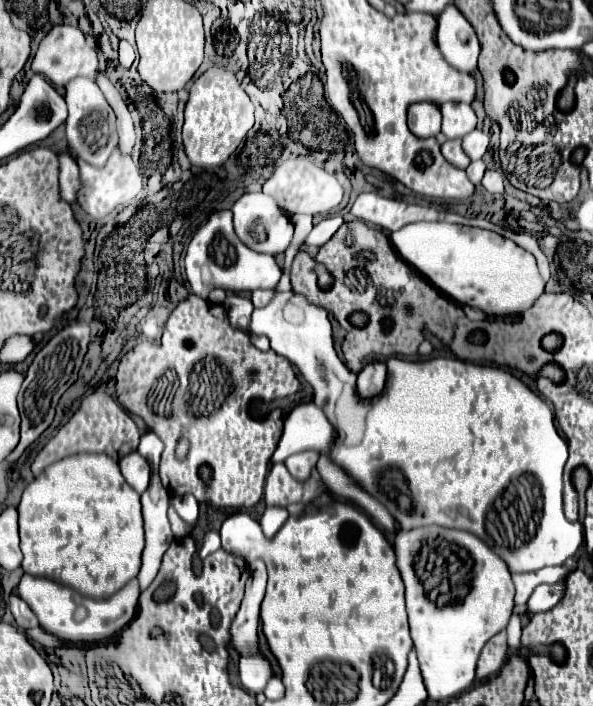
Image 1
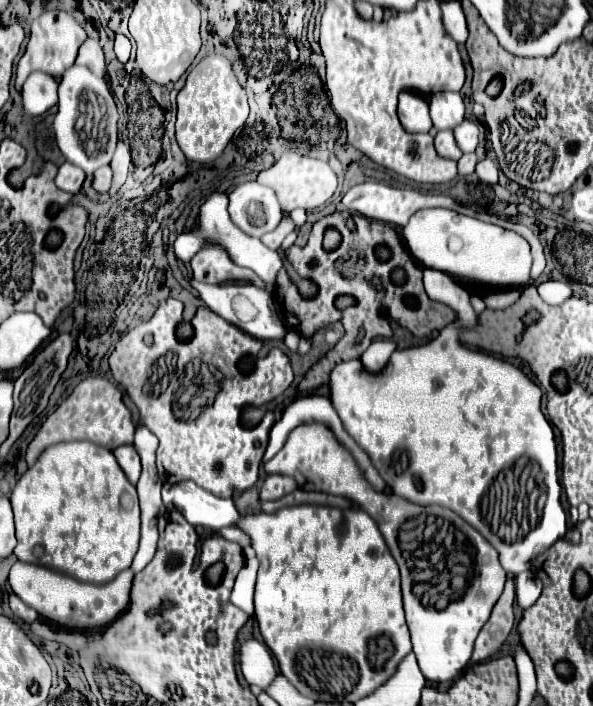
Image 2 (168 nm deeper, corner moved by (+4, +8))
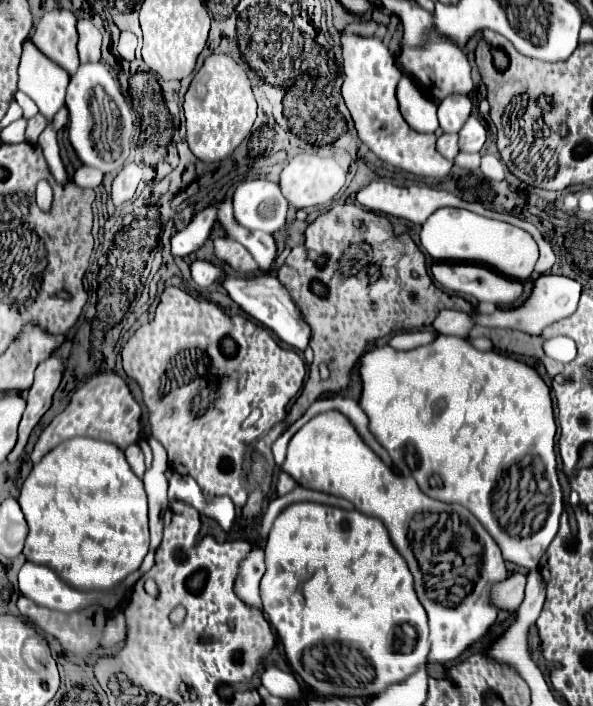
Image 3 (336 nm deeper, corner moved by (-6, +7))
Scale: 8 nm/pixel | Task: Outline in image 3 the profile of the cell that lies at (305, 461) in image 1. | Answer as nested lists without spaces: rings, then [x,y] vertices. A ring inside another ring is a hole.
[[[326,411],[316,415],[312,421],[308,421],[292,437],[282,469],[290,477],[294,477],[298,485],[324,491],[336,497],[344,497],[350,503],[354,503],[354,507],[360,513],[376,517],[384,523],[394,547],[398,549],[398,553],[402,553],[414,575],[414,587],[418,599],[428,613],[430,641],[432,641],[432,651],[428,657],[430,663],[442,663],[442,665],[454,663],[496,621],[498,611],[496,607],[490,605],[490,585],[494,581],[502,581],[504,577],[508,577],[496,541],[488,535],[488,531],[468,509],[464,509],[462,505],[448,505],[430,499],[420,491],[418,483],[412,477],[402,477],[394,473],[388,465],[384,465],[384,461],[380,461],[380,457],[376,457],[376,453],[372,453],[372,449],[364,445],[362,437],[356,433],[352,423],[342,413]]]

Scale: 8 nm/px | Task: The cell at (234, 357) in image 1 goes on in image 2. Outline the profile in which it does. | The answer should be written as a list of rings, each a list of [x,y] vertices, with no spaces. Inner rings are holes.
[[[168,298],[168,300],[160,302],[156,314],[154,314],[148,322],[136,326],[134,330],[130,330],[126,336],[120,338],[120,342],[116,344],[114,352],[110,354],[110,370],[112,370],[114,380],[120,382],[120,384],[126,388],[128,396],[130,396],[132,402],[138,406],[142,424],[148,426],[150,432],[154,432],[154,434],[158,436],[158,440],[160,440],[160,446],[158,446],[158,460],[162,462],[162,466],[164,466],[164,470],[166,470],[166,480],[168,480],[170,484],[176,484],[176,482],[182,482],[182,480],[192,480],[192,482],[196,482],[200,488],[204,488],[204,490],[208,490],[208,492],[212,492],[212,494],[216,494],[216,496],[220,496],[220,498],[232,498],[236,492],[246,492],[248,488],[252,488],[252,486],[256,484],[256,480],[258,480],[258,466],[260,466],[262,456],[264,456],[264,450],[266,450],[266,446],[268,446],[270,428],[274,426],[274,414],[272,414],[272,412],[266,412],[258,424],[248,422],[246,412],[252,410],[252,408],[262,408],[264,404],[268,404],[268,402],[272,402],[276,396],[280,396],[280,394],[290,386],[294,374],[292,374],[288,356],[286,356],[280,348],[276,348],[276,346],[266,348],[262,340],[252,338],[250,334],[242,332],[238,326],[226,322],[224,318],[220,318],[218,314],[214,314],[214,312],[208,310],[208,308],[198,308],[196,314],[194,314],[194,318],[192,318],[194,338],[188,340],[188,342],[180,342],[180,340],[176,338],[176,326],[182,322],[182,310],[184,310],[182,302],[178,302],[178,300],[174,300],[174,298]],[[174,314],[176,314],[176,318],[172,318]],[[126,368],[128,368],[128,374],[126,374],[124,378],[120,378],[120,376],[122,376],[120,370],[126,370]],[[180,386],[182,386],[182,400],[180,400],[180,404],[178,404],[178,388],[180,388]]]

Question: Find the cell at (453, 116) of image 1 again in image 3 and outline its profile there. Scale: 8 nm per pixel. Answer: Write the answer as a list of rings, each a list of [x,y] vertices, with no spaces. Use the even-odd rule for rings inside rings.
[[[448,95],[438,105],[438,123],[444,133],[458,133],[472,111],[472,103],[466,95]]]

